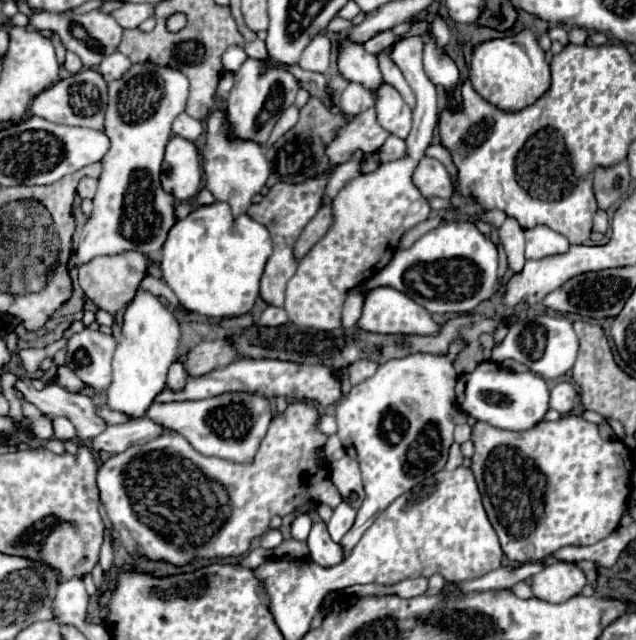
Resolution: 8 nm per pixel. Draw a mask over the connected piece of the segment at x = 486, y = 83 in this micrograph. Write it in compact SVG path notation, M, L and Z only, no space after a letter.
M529 28L517 36L497 38L473 48L471 84L475 92L503 112L519 112L535 104L551 86L551 68Z

